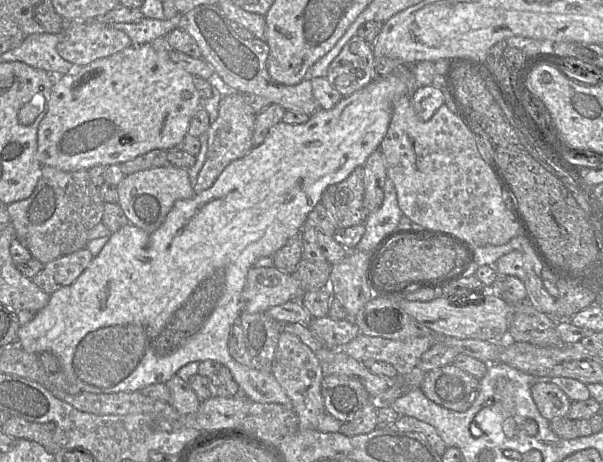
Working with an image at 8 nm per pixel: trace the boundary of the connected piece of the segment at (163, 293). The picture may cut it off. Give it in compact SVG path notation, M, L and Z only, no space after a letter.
M407 67L404 74L393 74L387 78L376 79L364 88L353 94L343 97L337 105L330 110L320 109L313 113L310 119L301 124L290 124L284 121L273 126L264 141L252 148L244 157L232 161L219 175L214 184L207 190L195 194L190 199L177 200L165 221L159 229L153 232L128 223L118 231L112 233L102 250L95 256L87 268L70 285L50 294L48 304L35 313L35 316L27 324L19 327L17 344L27 352L39 354L44 351L53 353L66 375L69 382L76 385L81 391L91 393L117 393L140 390L148 385L166 383L178 370L190 362L203 360L215 360L226 366L232 373L234 380L240 387L241 395L260 403L280 403L292 407L292 402L284 389L270 371L261 371L249 368L234 360L228 350L228 339L231 327L239 321L242 313L242 292L246 283L249 269L255 262L265 256L273 256L287 241L302 231L308 214L320 202L324 190L333 184L345 180L358 166L363 166L369 155L377 150L388 130L393 105L403 96L412 95L417 89L416 81L411 67Z

